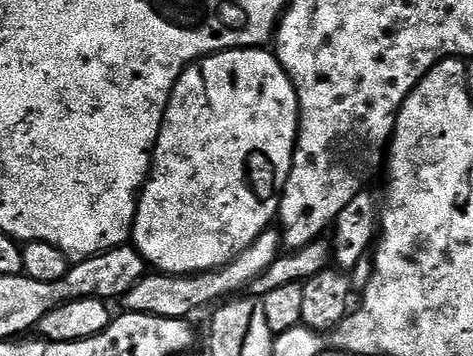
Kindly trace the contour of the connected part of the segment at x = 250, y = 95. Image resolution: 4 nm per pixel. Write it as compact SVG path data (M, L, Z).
M268 48L224 49L221 53L213 53L210 57L203 57L188 65L173 88L173 94L159 131L157 145L153 148L153 163L148 177L145 178L145 185L137 198L137 214L131 241L143 255L145 262L158 273L174 275L202 273L223 267L231 259L239 256L244 249L251 247L251 243L255 243L255 239L259 239L259 235L264 229L270 228L278 216L281 195L285 191L285 184L291 175L293 166L298 124L297 93L293 90L291 79L285 74L283 67L277 62L276 56Z

